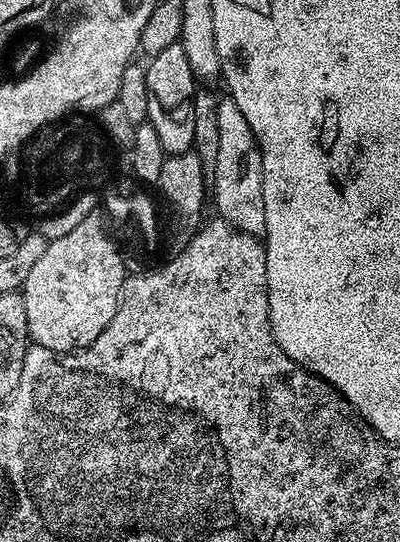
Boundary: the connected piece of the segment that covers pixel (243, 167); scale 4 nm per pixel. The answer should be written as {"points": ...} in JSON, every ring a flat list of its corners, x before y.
{"points":[[230,96,219,98,217,129,218,147,217,160,213,167,213,173,215,173,215,178,213,174,213,200,215,196,215,206,219,209,218,217,241,232,263,236,265,235,265,196,263,195,263,169,261,168,263,153,260,152,259,142,249,128,249,120,241,116,241,108,237,108,237,104]]}

